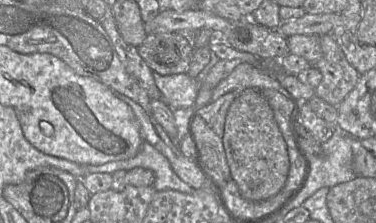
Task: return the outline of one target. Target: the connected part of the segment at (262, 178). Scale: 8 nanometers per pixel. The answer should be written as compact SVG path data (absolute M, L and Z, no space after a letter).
M244 89L231 103L222 142L231 176L243 198L261 201L273 197L283 188L289 172L287 145L272 108L258 89Z

